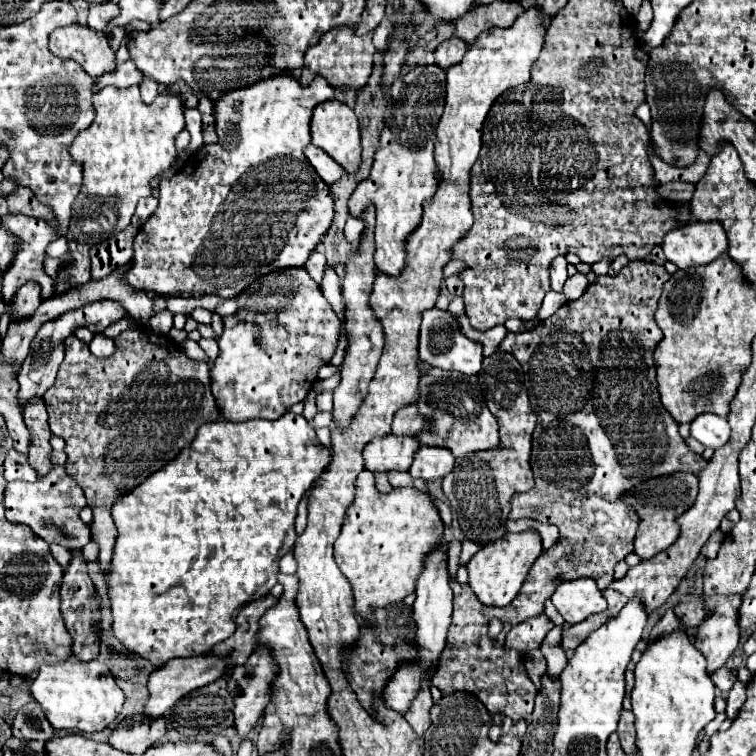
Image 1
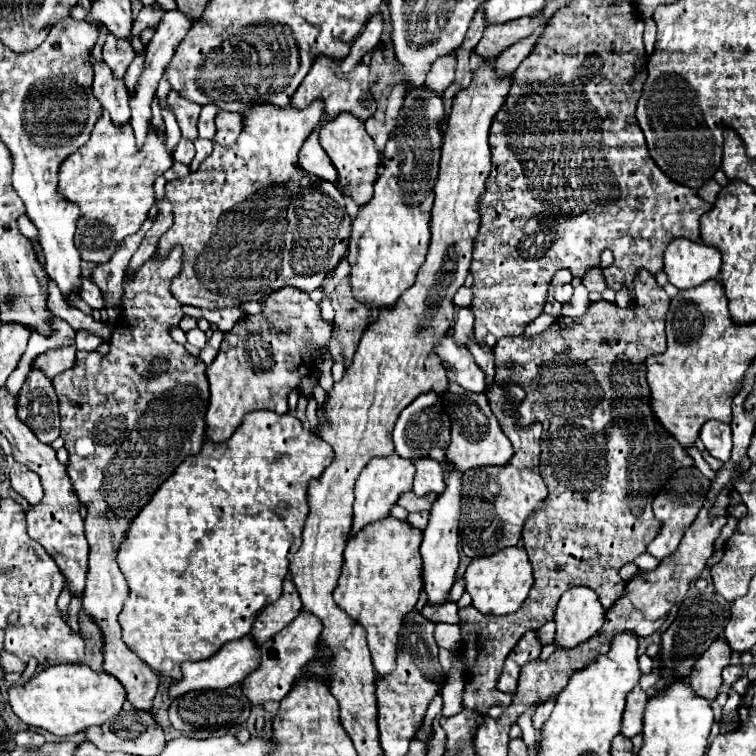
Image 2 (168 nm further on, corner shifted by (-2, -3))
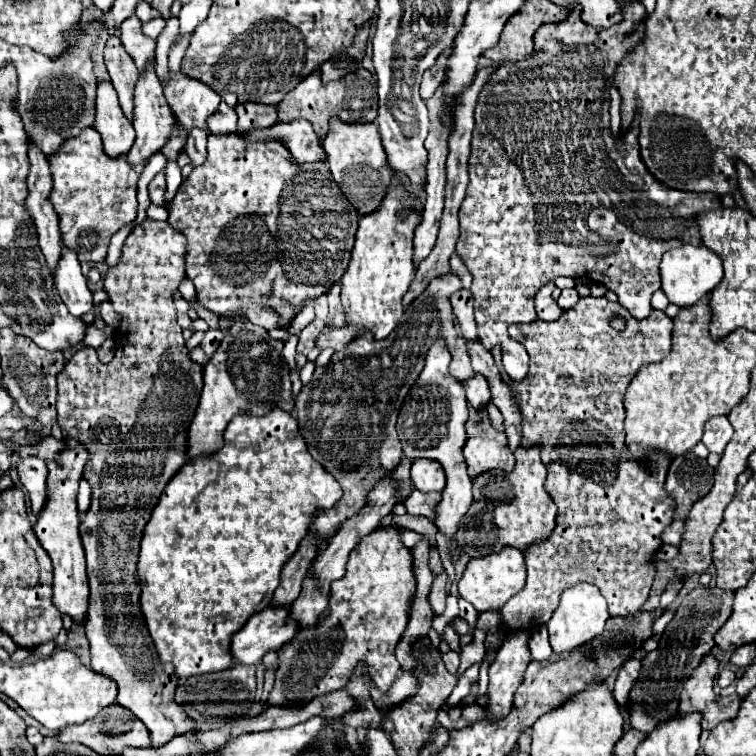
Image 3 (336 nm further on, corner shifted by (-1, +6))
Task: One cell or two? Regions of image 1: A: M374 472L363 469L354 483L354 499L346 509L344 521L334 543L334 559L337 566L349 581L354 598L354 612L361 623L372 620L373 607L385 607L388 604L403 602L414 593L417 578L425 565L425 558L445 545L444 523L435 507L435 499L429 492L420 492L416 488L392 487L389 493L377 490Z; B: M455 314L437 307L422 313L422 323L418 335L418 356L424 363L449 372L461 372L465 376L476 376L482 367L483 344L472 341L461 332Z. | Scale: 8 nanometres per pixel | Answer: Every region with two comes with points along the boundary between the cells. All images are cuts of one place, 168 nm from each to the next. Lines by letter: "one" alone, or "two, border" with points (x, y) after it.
A: one
B: one

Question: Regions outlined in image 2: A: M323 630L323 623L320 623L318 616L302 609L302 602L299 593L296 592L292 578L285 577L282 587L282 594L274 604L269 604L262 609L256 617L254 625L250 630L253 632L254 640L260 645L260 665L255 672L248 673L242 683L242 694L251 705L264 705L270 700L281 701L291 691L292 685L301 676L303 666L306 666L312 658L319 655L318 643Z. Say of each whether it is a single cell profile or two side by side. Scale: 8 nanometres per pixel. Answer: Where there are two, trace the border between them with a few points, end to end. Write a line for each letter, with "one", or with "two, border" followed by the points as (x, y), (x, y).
A: two, border (301, 608), (296, 616), (260, 645)

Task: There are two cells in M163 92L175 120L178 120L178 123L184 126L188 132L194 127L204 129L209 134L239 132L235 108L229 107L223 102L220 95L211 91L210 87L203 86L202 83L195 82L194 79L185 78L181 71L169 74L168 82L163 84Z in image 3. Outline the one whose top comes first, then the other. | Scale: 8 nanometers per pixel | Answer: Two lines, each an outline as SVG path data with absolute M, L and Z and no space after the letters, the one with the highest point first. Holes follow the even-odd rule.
M181 71L169 74L168 82L163 84L163 92L175 120L188 132L194 127L208 131L206 120L222 102L218 93L194 79L185 78Z
M222 101L218 104L217 111L206 120L206 126L209 134L239 132L235 108L229 107L228 104Z

